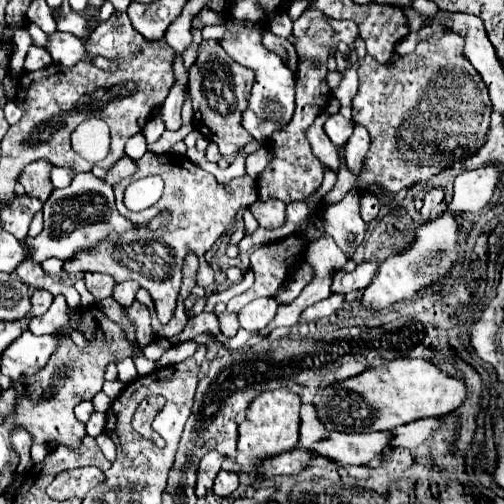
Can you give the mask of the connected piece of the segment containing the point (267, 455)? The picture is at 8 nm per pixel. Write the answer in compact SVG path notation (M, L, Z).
M275 389L265 391L257 395L249 409L247 419L239 425L239 443L237 443L237 463L241 467L241 473L247 475L253 483L263 479L261 465L263 461L269 461L277 457L283 451L293 451L299 443L299 407L301 401L295 393L287 389Z

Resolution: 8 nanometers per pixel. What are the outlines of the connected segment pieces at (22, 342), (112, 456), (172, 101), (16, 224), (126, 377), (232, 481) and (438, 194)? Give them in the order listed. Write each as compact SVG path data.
M25 331L19 339L15 339L9 349L5 351L5 357L1 357L1 373L11 377L13 381L27 379L35 373L39 373L53 351L61 345L59 335L33 335Z
M103 431L95 439L105 457L114 462L116 459L116 446L107 433Z
M175 55L173 61L173 73L175 73L175 85L169 91L161 111L161 119L165 121L167 129L179 129L181 127L181 107L185 103L185 95L187 95L187 69L183 65L183 57Z
M33 197L15 199L9 207L1 207L3 229L13 233L17 239L25 239L29 223L37 211L41 211L41 201Z
M123 359L117 363L117 371L119 371L119 379L127 385L127 383L133 383L133 379L139 377L135 365L133 365L133 359Z
M219 471L219 475L217 475L217 479L215 479L215 485L213 485L213 491L217 493L217 495L221 495L221 497L229 497L227 493L233 493L235 489L239 487L239 477L237 477L237 473L233 473L233 471Z
M429 189L429 191L425 193L425 197L423 197L423 209L419 211L421 217L423 217L423 219L429 219L431 211L433 211L437 205L441 205L441 203L443 203L443 191L441 191L441 189Z

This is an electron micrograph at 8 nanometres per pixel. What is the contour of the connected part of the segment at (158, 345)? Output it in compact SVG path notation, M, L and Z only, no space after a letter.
M165 338L153 340L148 346L143 349L144 355L147 359L157 362L162 355L168 351L172 345Z

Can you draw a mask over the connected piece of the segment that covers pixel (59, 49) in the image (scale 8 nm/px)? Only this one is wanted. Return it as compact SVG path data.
M61 31L51 35L49 53L55 63L61 63L65 67L73 67L79 61L87 59L85 41L73 33L61 33Z

